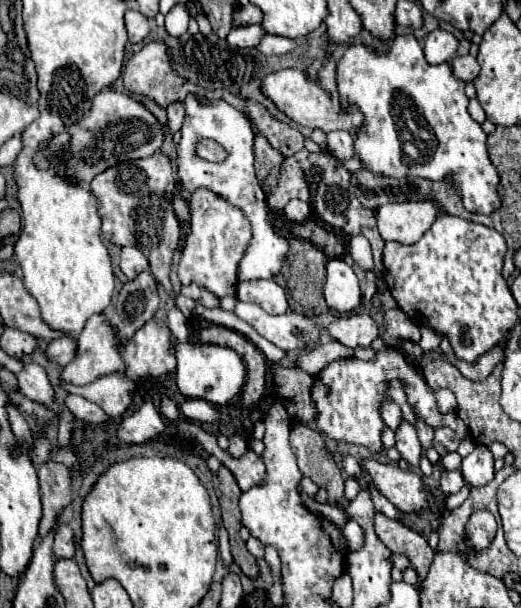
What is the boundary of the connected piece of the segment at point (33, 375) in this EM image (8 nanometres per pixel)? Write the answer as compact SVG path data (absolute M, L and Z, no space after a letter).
M26 363L16 377L18 377L18 387L22 395L26 395L28 399L44 407L52 407L56 393L44 367L40 367L38 363Z

